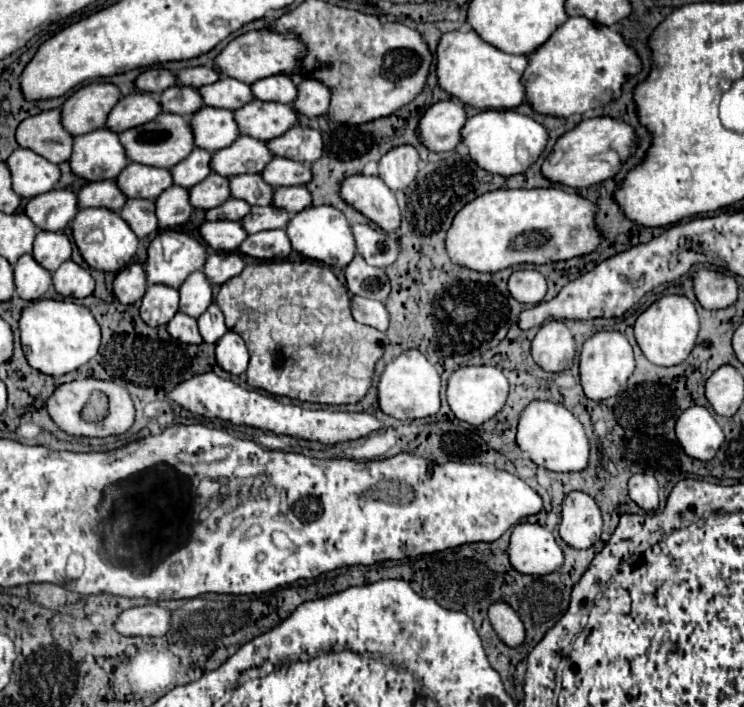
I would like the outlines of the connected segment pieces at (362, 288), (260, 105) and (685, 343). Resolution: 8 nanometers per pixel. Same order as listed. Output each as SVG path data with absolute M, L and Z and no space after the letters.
M360 254L354 256L354 260L344 270L344 274L346 274L348 290L356 296L384 302L390 294L390 278L384 272L384 268L368 266Z
M252 100L244 108L236 110L236 120L240 120L240 132L258 140L272 140L286 134L298 124L300 114L290 104Z
M662 296L650 304L634 324L634 336L644 356L656 366L676 366L688 358L698 336L698 314L686 296Z

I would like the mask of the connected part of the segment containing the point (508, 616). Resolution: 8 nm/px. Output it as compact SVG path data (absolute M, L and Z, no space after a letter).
M502 600L490 604L488 618L490 618L490 624L492 624L492 628L496 630L496 634L500 636L502 642L506 642L508 646L522 644L524 624L520 622L518 614L512 610L510 604L506 604Z

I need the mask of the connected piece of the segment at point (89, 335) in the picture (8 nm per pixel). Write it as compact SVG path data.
M38 300L22 308L20 342L28 364L50 376L62 376L86 364L100 348L100 326L86 306L66 300Z

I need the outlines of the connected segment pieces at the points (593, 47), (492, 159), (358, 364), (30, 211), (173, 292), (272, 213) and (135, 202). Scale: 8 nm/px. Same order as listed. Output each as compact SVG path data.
M576 16L568 18L540 52L528 56L524 84L528 84L528 102L536 112L568 118L574 114L582 116L618 100L626 80L640 74L640 70L642 60L638 52L626 44L618 30Z
M484 110L464 126L464 144L470 148L472 160L476 160L480 168L502 176L524 174L544 152L548 138L550 134L540 122L516 110Z
M254 262L244 268L236 280L220 286L216 304L226 316L226 326L242 336L250 352L246 382L252 388L276 396L288 396L300 402L318 404L354 404L362 400L372 384L374 364L382 358L388 338L384 332L360 324L350 314L350 296L346 286L330 268L316 262Z
M54 188L50 192L30 198L26 204L26 216L40 230L64 230L78 214L78 198L68 188Z
M152 284L140 306L140 316L148 326L162 326L168 324L174 314L178 312L178 290L164 286L164 284Z
M252 206L252 212L244 216L242 224L248 234L256 234L262 230L274 230L274 228L286 228L290 220L290 214L276 206Z
M132 198L128 204L124 204L120 216L132 224L132 230L138 238L144 238L158 230L158 218L156 218L156 202L144 200L144 198Z

